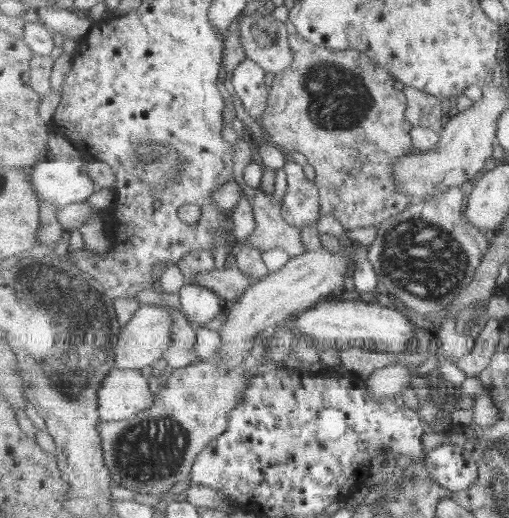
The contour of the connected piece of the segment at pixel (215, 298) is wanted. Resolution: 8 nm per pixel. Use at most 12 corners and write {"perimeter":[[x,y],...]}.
{"perimeter":[[185,283],[181,310],[196,329],[209,327],[225,301],[208,287]]}

